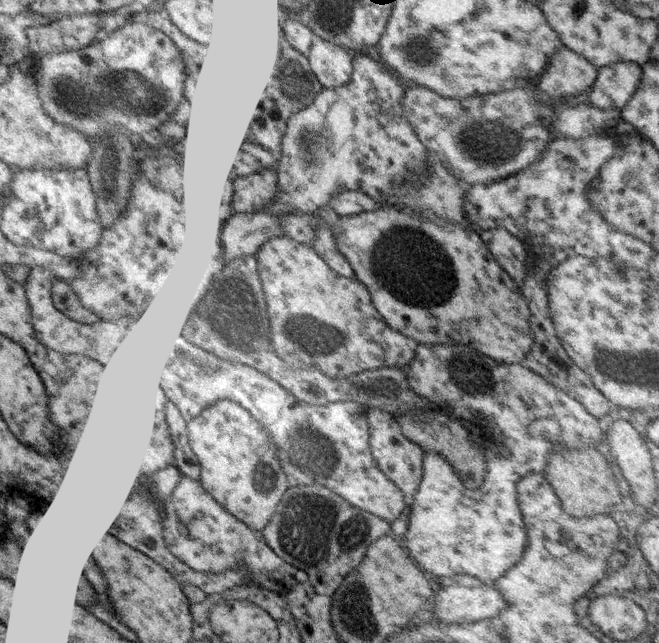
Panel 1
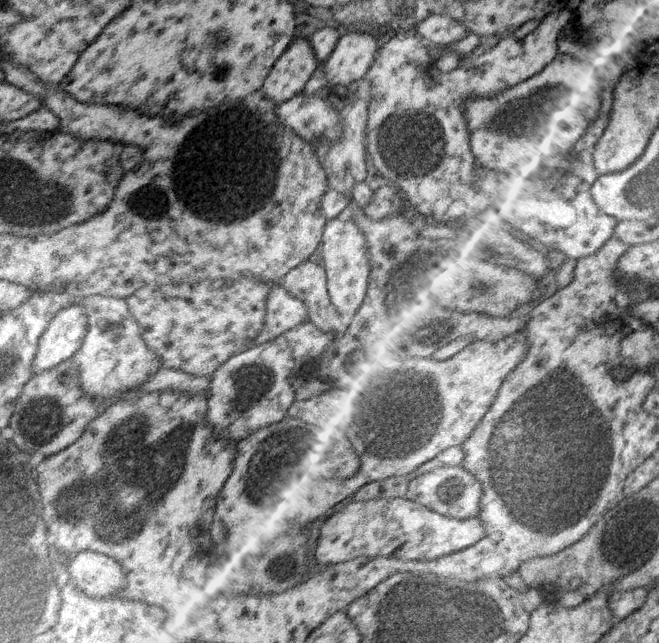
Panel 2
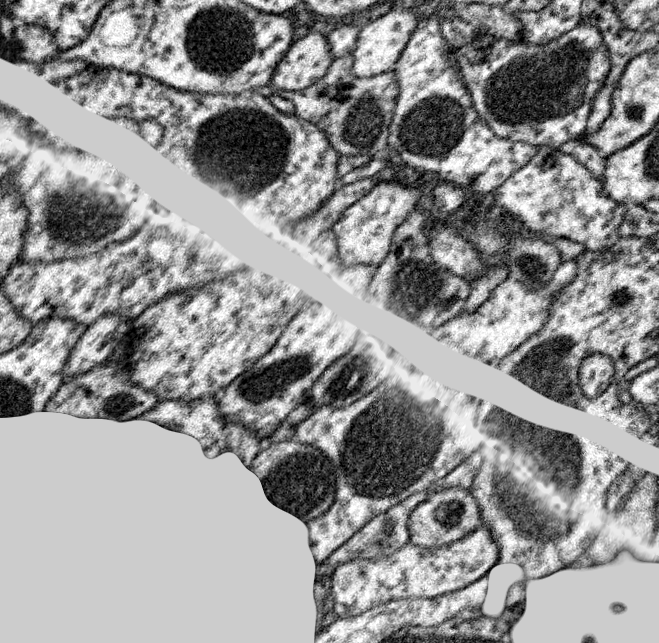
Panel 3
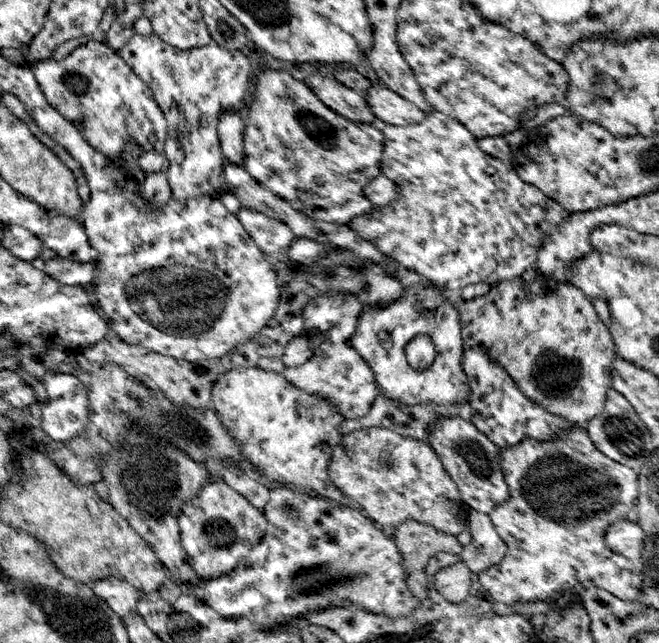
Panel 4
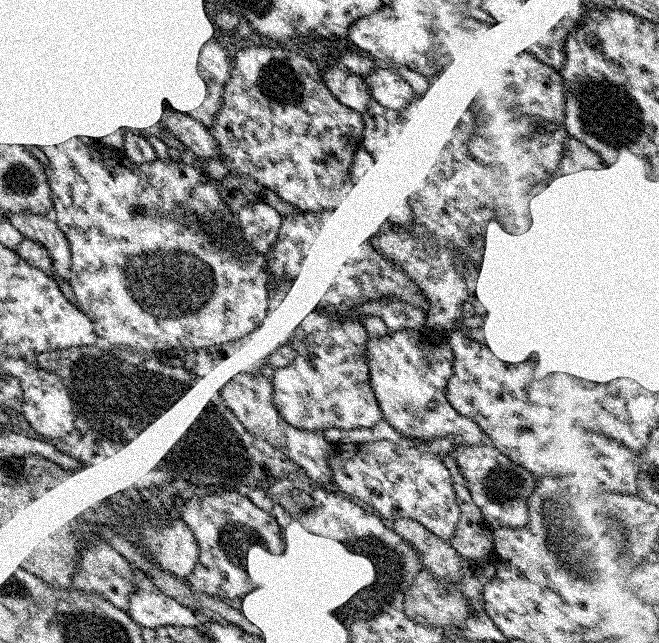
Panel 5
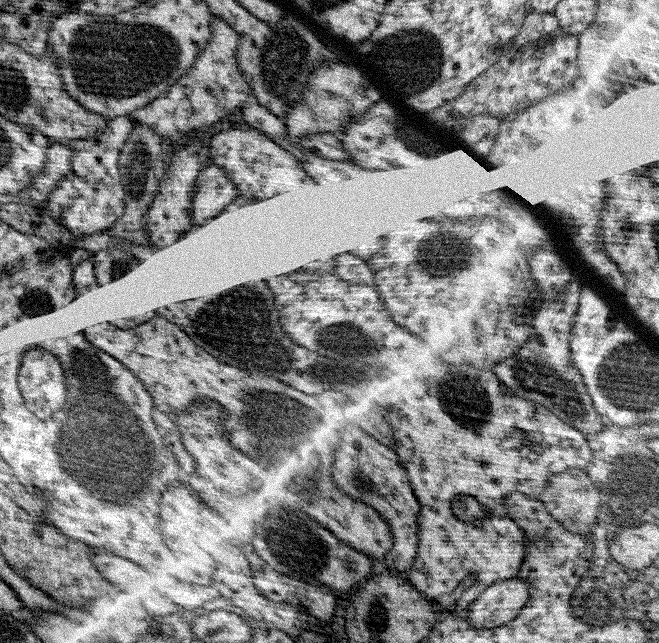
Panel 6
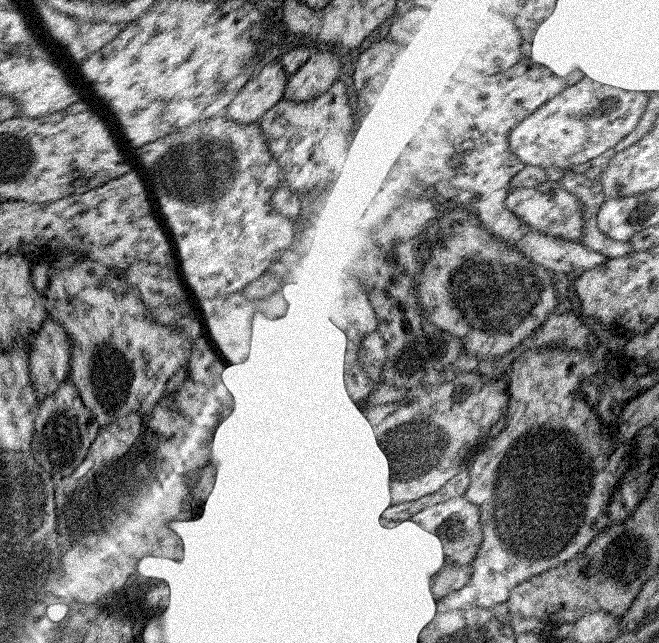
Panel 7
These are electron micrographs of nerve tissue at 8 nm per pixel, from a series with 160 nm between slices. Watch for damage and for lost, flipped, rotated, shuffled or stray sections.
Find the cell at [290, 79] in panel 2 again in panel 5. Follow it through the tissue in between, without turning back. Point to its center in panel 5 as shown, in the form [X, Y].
[385, 87]

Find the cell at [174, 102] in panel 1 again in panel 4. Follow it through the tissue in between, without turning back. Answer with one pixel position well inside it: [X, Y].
[92, 85]

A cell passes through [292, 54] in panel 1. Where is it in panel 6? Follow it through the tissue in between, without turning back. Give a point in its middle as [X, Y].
[271, 58]

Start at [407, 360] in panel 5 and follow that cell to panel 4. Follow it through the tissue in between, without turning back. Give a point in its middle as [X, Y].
[382, 337]

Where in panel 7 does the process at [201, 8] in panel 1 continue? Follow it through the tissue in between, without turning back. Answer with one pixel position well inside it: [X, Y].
[320, 73]

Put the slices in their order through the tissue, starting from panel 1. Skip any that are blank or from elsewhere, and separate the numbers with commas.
1, 6, 3, 2, 7, 4, 5

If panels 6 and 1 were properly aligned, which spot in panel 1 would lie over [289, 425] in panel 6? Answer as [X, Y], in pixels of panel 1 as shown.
[299, 430]

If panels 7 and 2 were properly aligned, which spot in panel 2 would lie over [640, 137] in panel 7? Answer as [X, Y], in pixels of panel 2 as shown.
[615, 122]

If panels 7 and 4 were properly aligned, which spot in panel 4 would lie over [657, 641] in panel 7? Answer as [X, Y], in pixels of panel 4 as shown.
[27, 599]

